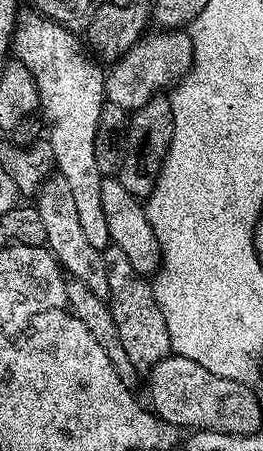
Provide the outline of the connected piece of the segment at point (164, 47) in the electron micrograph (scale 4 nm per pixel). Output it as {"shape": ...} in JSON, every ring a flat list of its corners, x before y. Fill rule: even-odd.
{"shape":[[156,29,153,30,153,35,150,33,145,34,141,37,128,51,125,52,120,59,113,62,111,66,107,68,106,74,104,76,104,98,109,103,113,103,114,105,122,105,129,112,137,111,139,107,142,105,146,105,146,101,150,101,154,98,155,95,161,94,165,89,171,88,173,85,180,82,181,79,184,78,184,75,191,69,192,67,192,36,189,34,187,30,184,29]]}

